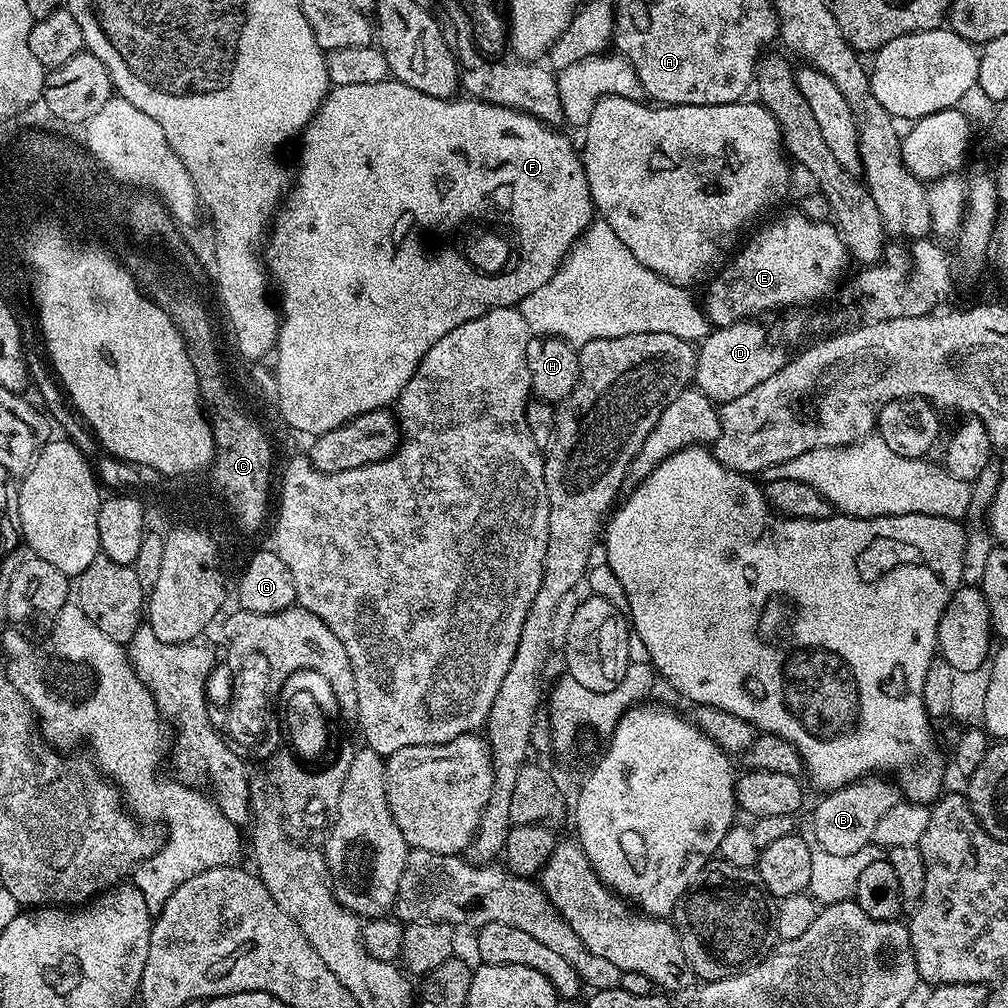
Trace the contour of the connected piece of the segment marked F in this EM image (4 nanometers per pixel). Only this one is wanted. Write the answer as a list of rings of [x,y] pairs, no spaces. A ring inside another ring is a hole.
[[[389,78],[382,82],[358,82],[354,86],[332,86],[329,87],[328,93],[324,96],[324,101],[321,102],[319,110],[316,111],[316,115],[304,127],[302,139],[299,141],[299,144],[300,169],[297,170],[296,176],[294,172],[294,183],[279,205],[278,211],[275,213],[274,221],[270,226],[270,235],[267,237],[266,247],[263,249],[262,256],[266,261],[266,271],[271,283],[274,285],[275,291],[276,288],[280,291],[278,308],[282,313],[279,339],[277,339],[274,349],[274,357],[276,356],[276,364],[274,363],[274,375],[276,378],[274,399],[280,403],[280,412],[288,419],[289,426],[297,428],[300,432],[319,434],[334,430],[335,427],[342,426],[348,420],[354,419],[355,416],[361,415],[363,412],[383,409],[385,406],[391,405],[391,400],[400,391],[405,391],[408,388],[408,380],[414,378],[414,374],[420,365],[420,359],[427,354],[430,346],[434,346],[434,342],[438,342],[446,334],[450,334],[450,330],[458,330],[458,326],[462,326],[462,322],[470,322],[490,310],[514,308],[523,305],[527,296],[534,294],[534,290],[538,290],[538,286],[546,286],[546,282],[550,282],[550,278],[559,270],[560,263],[564,261],[568,251],[576,243],[576,239],[588,229],[588,225],[594,219],[590,186],[586,182],[584,161],[581,153],[578,151],[577,145],[575,148],[560,133],[560,130],[557,130],[555,127],[544,124],[540,120],[535,120],[530,114],[519,112],[506,106],[494,106],[493,104],[487,104],[486,102],[471,98],[453,98],[451,100],[430,98],[430,94],[422,94],[422,90],[414,90],[414,86],[406,86],[402,81],[395,78]]]

